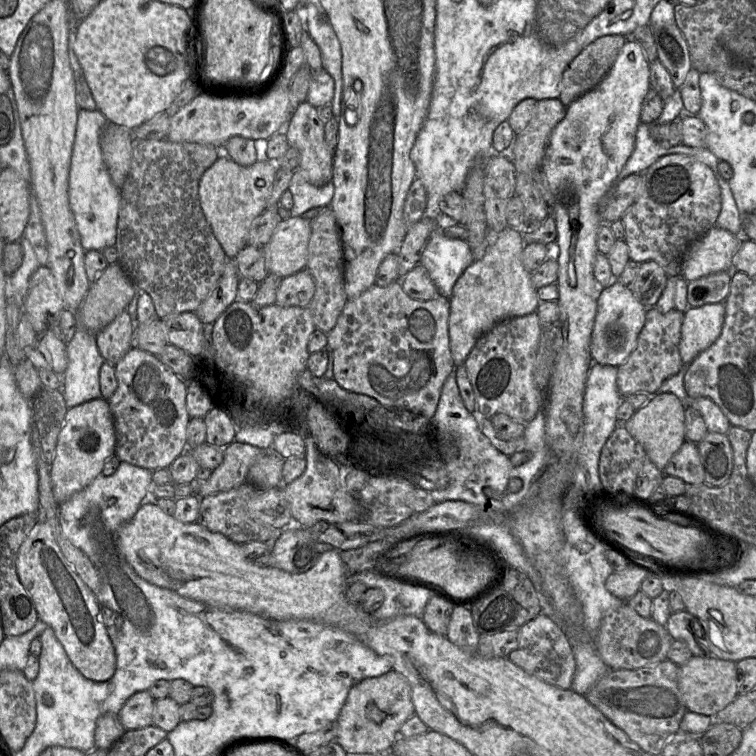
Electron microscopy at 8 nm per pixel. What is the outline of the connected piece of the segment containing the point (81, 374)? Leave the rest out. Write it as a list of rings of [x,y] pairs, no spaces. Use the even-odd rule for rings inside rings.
[[[78,321],[77,330],[72,340],[67,344],[68,365],[62,376],[62,393],[67,408],[73,408],[84,402],[101,398],[99,373],[104,359],[101,356],[97,343],[96,335]]]

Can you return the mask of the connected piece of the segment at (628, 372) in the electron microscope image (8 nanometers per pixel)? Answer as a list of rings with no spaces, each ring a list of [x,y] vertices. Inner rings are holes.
[[[655,307],[647,308],[645,324],[635,349],[628,359],[617,367],[617,388],[624,398],[637,392],[656,394],[664,381],[685,367],[679,352],[683,320],[684,312],[675,308],[667,313],[660,313]]]

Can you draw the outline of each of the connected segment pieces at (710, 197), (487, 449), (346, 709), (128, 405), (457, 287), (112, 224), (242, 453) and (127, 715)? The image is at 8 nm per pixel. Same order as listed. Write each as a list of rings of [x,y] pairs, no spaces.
[[[669,154],[659,158],[642,173],[641,191],[621,218],[630,259],[639,264],[654,261],[663,268],[668,277],[679,277],[688,247],[715,226],[721,203],[720,186],[713,171],[706,164],[683,154]]]
[[[455,369],[444,381],[431,425],[450,481],[443,489],[429,491],[436,503],[464,501],[486,508],[487,516],[509,516],[516,508],[529,503],[529,488],[521,488],[519,479],[510,479],[513,468],[510,458],[491,444],[474,415],[466,409],[457,386]]]
[[[389,672],[366,678],[348,692],[337,718],[338,734],[335,739],[347,753],[386,753],[399,736],[401,726],[415,714],[411,687],[399,672]]]
[[[132,347],[115,365],[117,389],[108,401],[113,416],[116,445],[115,455],[120,462],[155,471],[168,468],[187,448],[187,426],[190,416],[186,407],[188,383],[163,364],[156,356]]]
[[[507,226],[497,234],[497,240],[488,247],[485,254],[467,267],[456,281],[449,298],[449,340],[455,368],[465,363],[478,338],[499,321],[524,316],[536,311],[539,304],[536,289],[531,283],[531,273],[524,268],[522,263],[524,246],[525,242],[521,233],[515,228]]]
[[[79,108],[69,170],[68,193],[69,206],[85,251],[102,251],[108,246],[115,246],[116,243],[121,190],[112,182],[100,148],[100,136],[108,124],[109,120],[98,109]]]
[[[234,440],[224,447],[222,463],[212,471],[206,480],[195,478],[189,484],[194,495],[199,498],[218,492],[231,490],[246,482],[247,473],[251,465],[262,455],[273,451],[261,449],[248,443]]]
[[[148,690],[132,695],[118,713],[125,730],[142,729],[153,725],[155,699]]]

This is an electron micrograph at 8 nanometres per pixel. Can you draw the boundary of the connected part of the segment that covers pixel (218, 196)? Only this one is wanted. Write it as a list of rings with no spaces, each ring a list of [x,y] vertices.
[[[222,152],[199,181],[199,201],[213,234],[229,259],[246,247],[253,220],[267,209],[267,200],[278,167],[274,161],[257,160],[250,166],[241,166]]]

